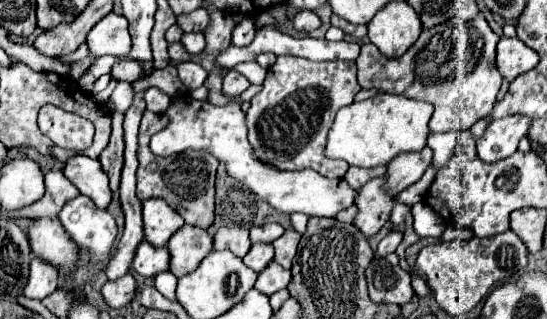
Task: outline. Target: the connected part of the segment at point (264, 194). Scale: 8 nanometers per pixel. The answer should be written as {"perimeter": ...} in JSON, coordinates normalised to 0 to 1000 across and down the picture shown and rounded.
{"perimeter":[[[322,307],[314,313],[311,339],[300,351],[311,370],[311,389],[303,408],[293,408],[278,426],[274,464],[285,489],[311,489],[329,483],[344,464],[351,470],[384,470],[402,508],[413,514],[413,533],[424,558],[446,571],[464,608],[472,608],[479,627],[486,627],[497,652],[508,665],[552,665],[563,677],[581,683],[607,683],[622,658],[633,658],[647,639],[647,608],[625,558],[607,564],[592,558],[574,533],[545,533],[545,539],[516,539],[516,533],[494,533],[494,520],[479,520],[461,489],[457,445],[450,433],[450,382],[446,351],[439,345],[435,320],[417,320],[413,332],[388,332],[384,320],[362,320],[344,307]]]}

